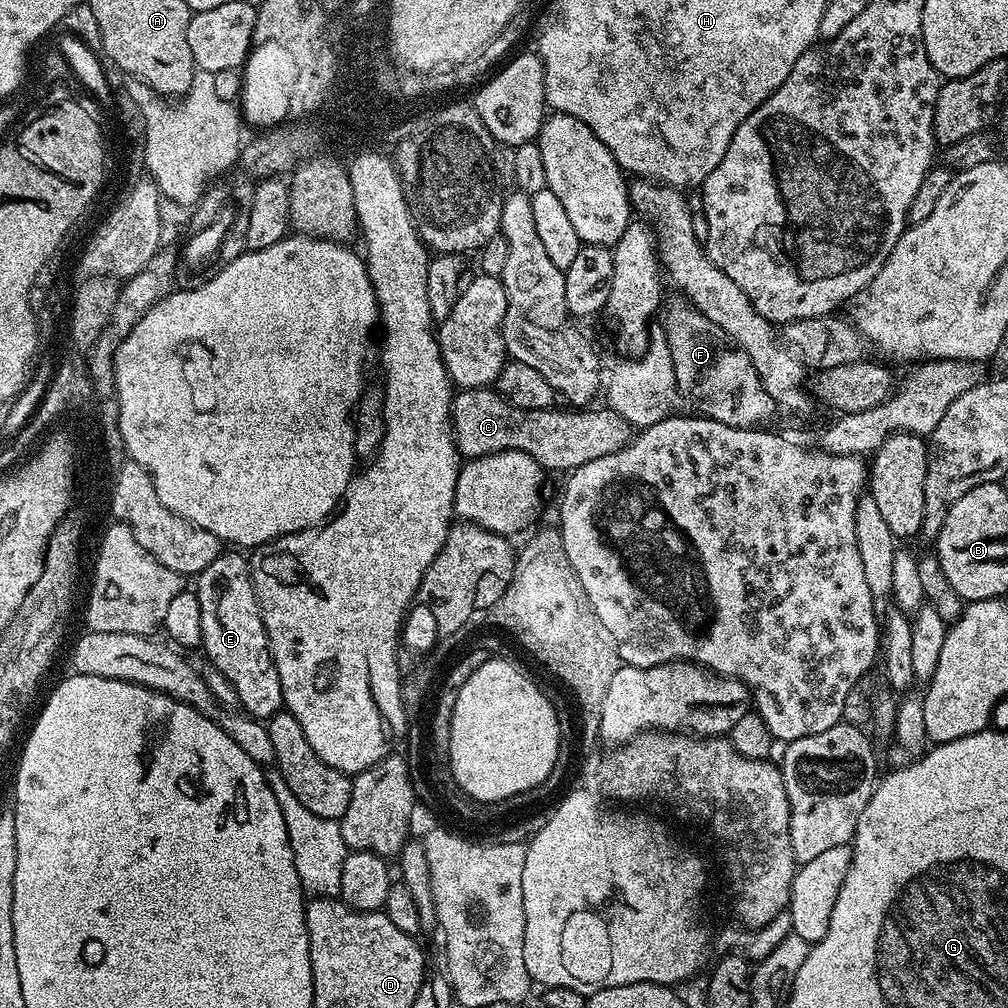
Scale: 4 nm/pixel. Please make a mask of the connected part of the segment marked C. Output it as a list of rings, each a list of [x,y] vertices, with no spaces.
[[[491,387],[465,388],[457,391],[452,397],[452,430],[456,433],[456,449],[464,458],[485,456],[502,450],[522,450],[530,454],[530,458],[534,458],[549,473],[568,474],[573,468],[580,468],[586,462],[594,462],[594,458],[606,458],[606,454],[614,454],[622,450],[634,439],[633,424],[626,418],[622,418],[622,414],[616,413],[607,406],[596,407],[592,406],[587,410],[568,410],[572,412],[560,412],[559,407],[526,410],[514,406],[511,400]]]

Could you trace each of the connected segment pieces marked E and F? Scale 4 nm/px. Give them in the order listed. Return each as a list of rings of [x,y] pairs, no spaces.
[[[224,550],[206,570],[195,577],[194,591],[198,598],[198,606],[202,606],[202,652],[208,655],[208,664],[217,668],[232,683],[239,703],[245,704],[247,715],[261,722],[267,722],[275,712],[284,708],[282,682],[278,678],[278,670],[272,661],[272,651],[268,645],[266,626],[262,622],[262,614],[258,606],[256,591],[252,585],[252,569],[249,561],[239,556],[236,550]]]
[[[679,299],[669,308],[667,305],[662,312],[662,331],[669,343],[679,391],[692,399],[692,404],[696,407],[693,409],[699,415],[710,420],[735,428],[767,425],[767,420],[778,412],[778,405],[770,398],[770,394],[766,394],[758,378],[758,370],[754,370],[752,359],[732,343],[722,329],[714,326],[710,318],[693,308],[687,299]]]

